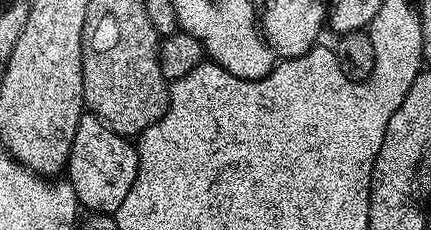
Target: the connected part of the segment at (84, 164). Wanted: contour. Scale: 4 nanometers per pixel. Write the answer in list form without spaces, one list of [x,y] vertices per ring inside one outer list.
[[[82,114],[79,125],[75,129],[75,141],[71,141],[71,153],[67,168],[67,181],[75,189],[75,197],[82,208],[89,213],[116,213],[119,205],[123,205],[123,197],[131,193],[131,185],[135,185],[137,172],[137,148],[126,136],[115,133],[103,125],[103,121],[94,115]]]

